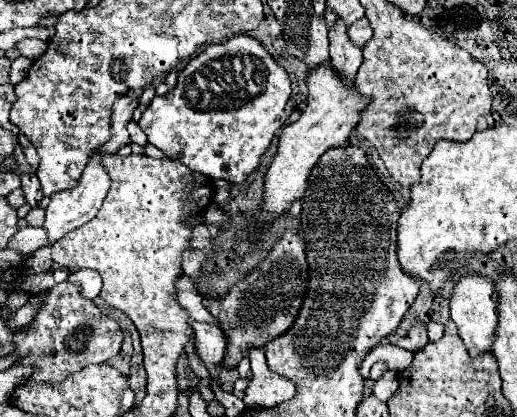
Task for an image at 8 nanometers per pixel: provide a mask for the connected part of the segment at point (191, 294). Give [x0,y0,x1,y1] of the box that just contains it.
[177,276,217,324]

